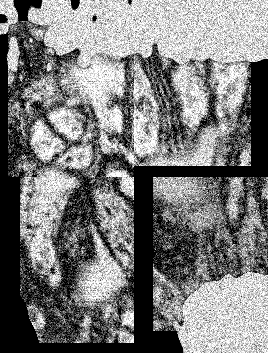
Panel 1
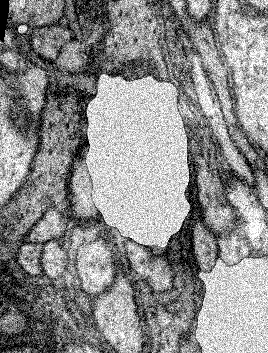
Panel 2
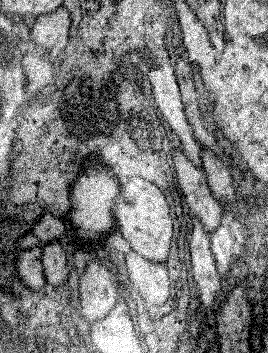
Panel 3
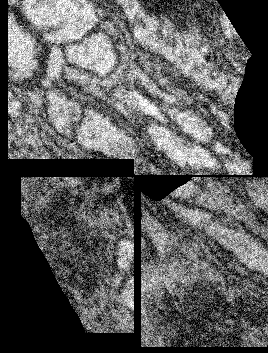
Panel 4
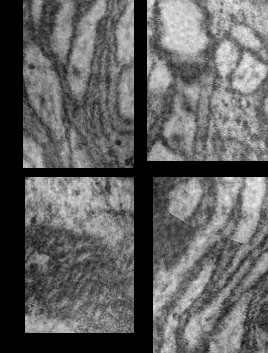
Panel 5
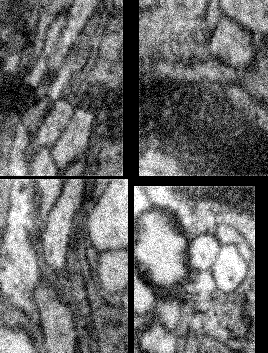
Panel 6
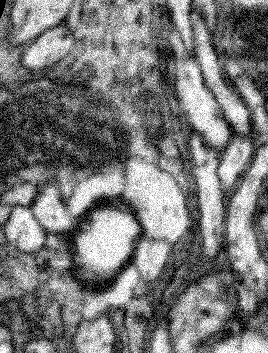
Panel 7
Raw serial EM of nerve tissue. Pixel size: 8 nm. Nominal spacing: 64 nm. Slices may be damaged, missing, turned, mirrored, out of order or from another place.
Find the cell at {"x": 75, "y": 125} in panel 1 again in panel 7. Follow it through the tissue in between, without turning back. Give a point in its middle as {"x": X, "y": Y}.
{"x": 50, "y": 213}

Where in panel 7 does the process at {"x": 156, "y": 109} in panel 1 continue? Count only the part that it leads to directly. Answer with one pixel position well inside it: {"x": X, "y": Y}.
{"x": 160, "y": 206}

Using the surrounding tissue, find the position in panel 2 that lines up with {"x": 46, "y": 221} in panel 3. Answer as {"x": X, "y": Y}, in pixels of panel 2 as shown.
{"x": 41, "y": 215}

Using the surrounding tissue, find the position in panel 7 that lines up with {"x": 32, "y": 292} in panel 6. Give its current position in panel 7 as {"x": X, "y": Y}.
{"x": 239, "y": 304}

